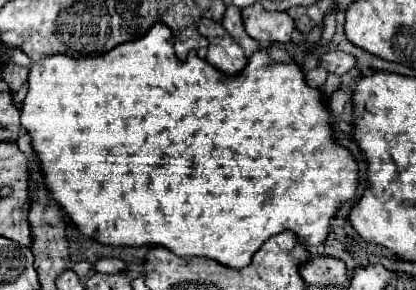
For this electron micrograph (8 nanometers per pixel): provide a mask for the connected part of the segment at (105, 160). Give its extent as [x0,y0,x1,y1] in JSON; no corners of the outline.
[20,23,358,269]

